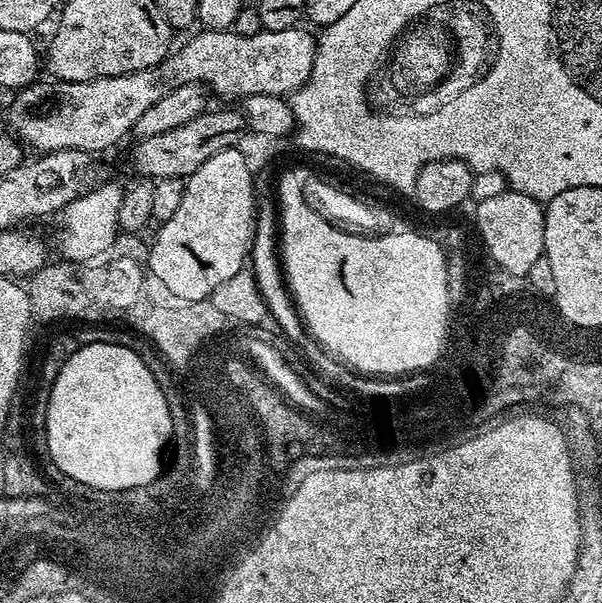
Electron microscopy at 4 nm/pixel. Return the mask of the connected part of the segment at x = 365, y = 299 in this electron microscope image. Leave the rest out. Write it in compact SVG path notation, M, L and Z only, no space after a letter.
M279 186L280 194L280 212L278 211L278 232L282 237L282 268L286 273L286 284L290 289L291 295L299 294L300 305L308 311L308 321L310 327L315 329L318 334L316 337L322 347L326 344L332 344L332 348L341 358L347 358L356 363L356 368L368 368L370 378L377 378L382 371L385 373L390 370L399 370L400 368L417 368L419 364L425 364L430 357L433 357L438 351L438 345L444 337L444 325L450 312L450 294L448 293L448 272L449 257L445 249L428 236L423 236L420 230L414 230L409 236L392 236L392 240L352 240L352 236L340 236L340 232L332 232L328 224L320 224L308 208L304 208L299 193L294 186Z

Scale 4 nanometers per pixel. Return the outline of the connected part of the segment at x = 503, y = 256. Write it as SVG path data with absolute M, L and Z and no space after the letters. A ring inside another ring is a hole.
M509 190L494 198L481 200L475 207L476 228L480 231L485 250L492 255L491 263L510 274L527 275L530 266L544 255L545 205L526 194Z

